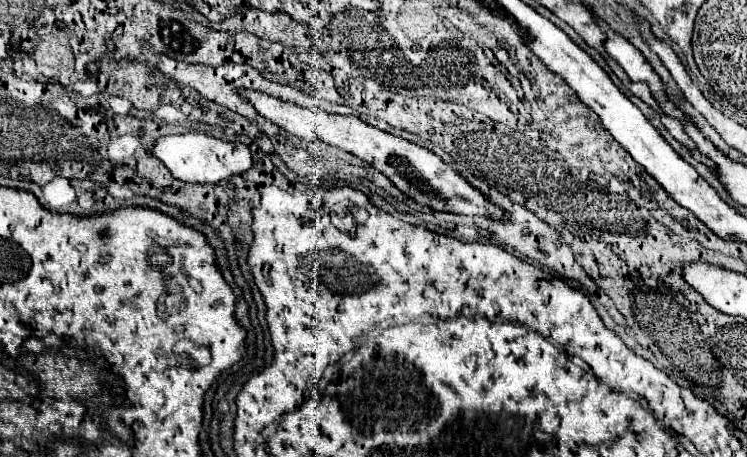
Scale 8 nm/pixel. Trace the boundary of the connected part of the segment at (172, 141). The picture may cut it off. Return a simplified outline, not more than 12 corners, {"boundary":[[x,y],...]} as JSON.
{"boundary":[[204,133],[160,137],[152,155],[184,183],[252,167],[246,145]]}

